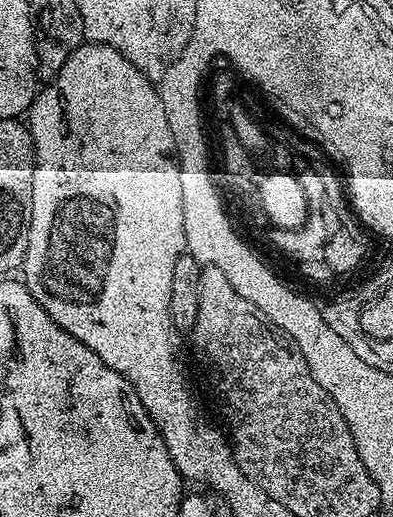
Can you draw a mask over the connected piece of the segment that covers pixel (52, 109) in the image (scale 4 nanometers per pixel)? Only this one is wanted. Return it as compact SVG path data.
M84 43L79 46L77 51L73 51L73 55L69 55L69 59L65 59L65 67L61 67L61 71L57 75L57 79L54 83L48 84L47 89L38 94L35 100L31 102L29 110L29 128L31 130L31 138L35 144L35 170L33 171L33 207L31 208L31 222L29 223L29 243L27 244L27 250L25 251L25 259L21 266L21 280L27 289L33 295L33 299L37 299L37 303L41 303L41 307L45 307L45 311L53 318L57 324L60 325L65 331L69 331L69 335L73 335L73 339L77 339L81 343L85 343L85 347L89 347L99 358L102 359L107 366L113 371L117 371L120 375L127 380L128 385L132 385L137 391L137 395L141 399L141 403L145 407L145 411L149 415L149 419L153 419L153 423L159 428L159 434L161 439L165 443L165 447L169 451L169 455L173 459L173 463L177 467L180 477L184 482L191 483L196 481L196 485L199 487L207 487L207 469L223 469L223 467L229 467L235 462L234 457L229 455L229 441L226 436L223 437L219 434L219 429L215 425L211 425L211 421L207 417L203 417L203 413L199 409L195 409L199 401L195 398L195 393L191 390L191 381L187 378L187 373L183 370L183 361L179 358L179 345L175 342L175 336L177 336L177 330L173 319L169 315L169 286L173 283L173 267L177 264L177 259L184 256L187 240L185 239L185 215L183 214L183 200L181 199L181 175L179 174L178 160L173 156L175 153L175 140L171 134L171 128L169 127L169 119L167 118L167 112L165 107L161 103L159 98L159 90L153 84L152 78L146 77L137 66L133 63L129 63L129 59L125 59L125 55L121 55L114 49L113 46L106 43Z

